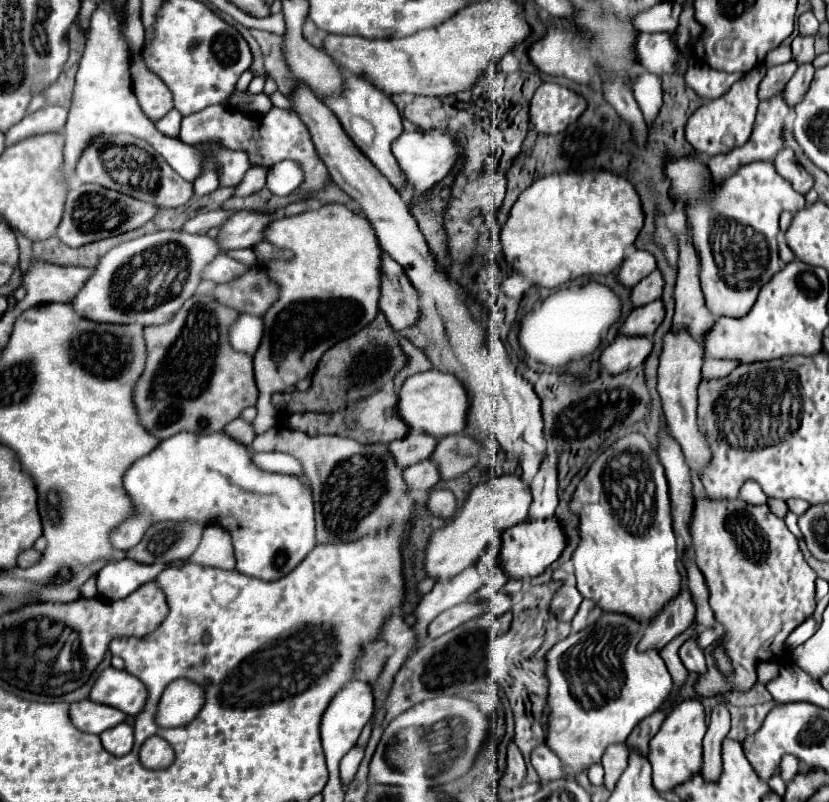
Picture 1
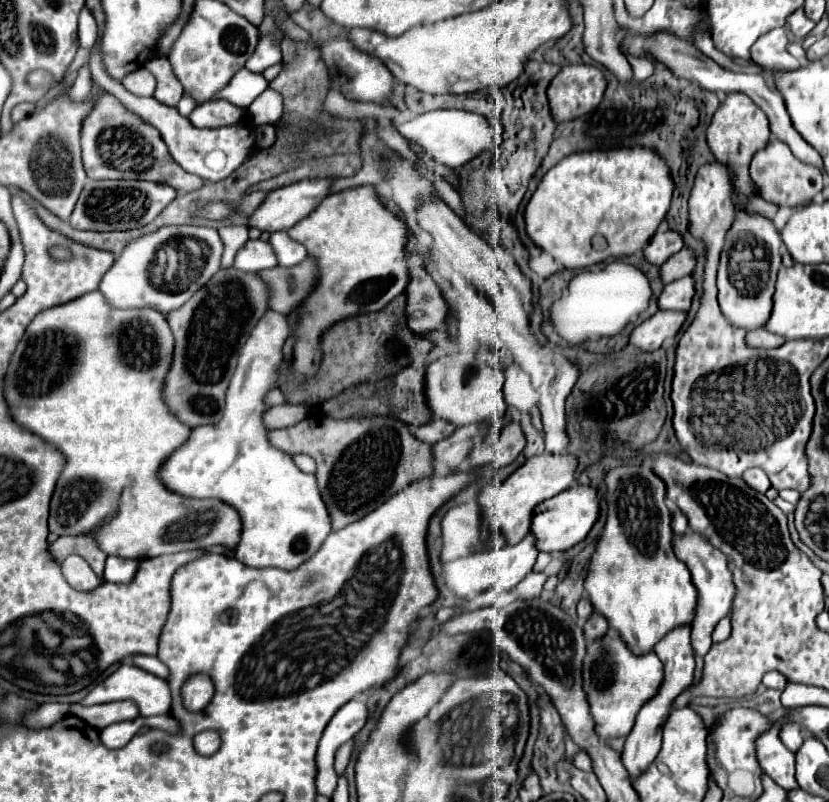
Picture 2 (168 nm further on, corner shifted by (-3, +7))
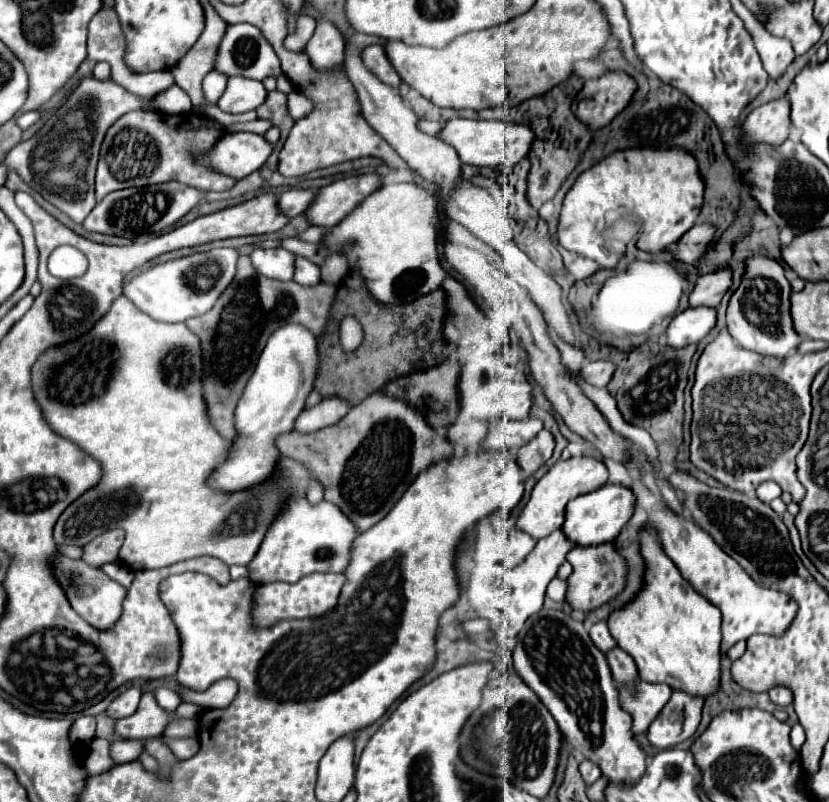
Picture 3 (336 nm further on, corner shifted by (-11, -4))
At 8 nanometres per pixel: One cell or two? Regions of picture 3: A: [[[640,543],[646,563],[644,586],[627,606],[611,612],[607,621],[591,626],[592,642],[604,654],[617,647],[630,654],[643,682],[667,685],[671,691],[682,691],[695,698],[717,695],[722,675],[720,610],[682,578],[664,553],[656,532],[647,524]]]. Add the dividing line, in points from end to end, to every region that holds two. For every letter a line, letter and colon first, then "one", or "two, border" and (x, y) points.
A: two, border (607, 621), (606, 625), (609, 633), (618, 646)

